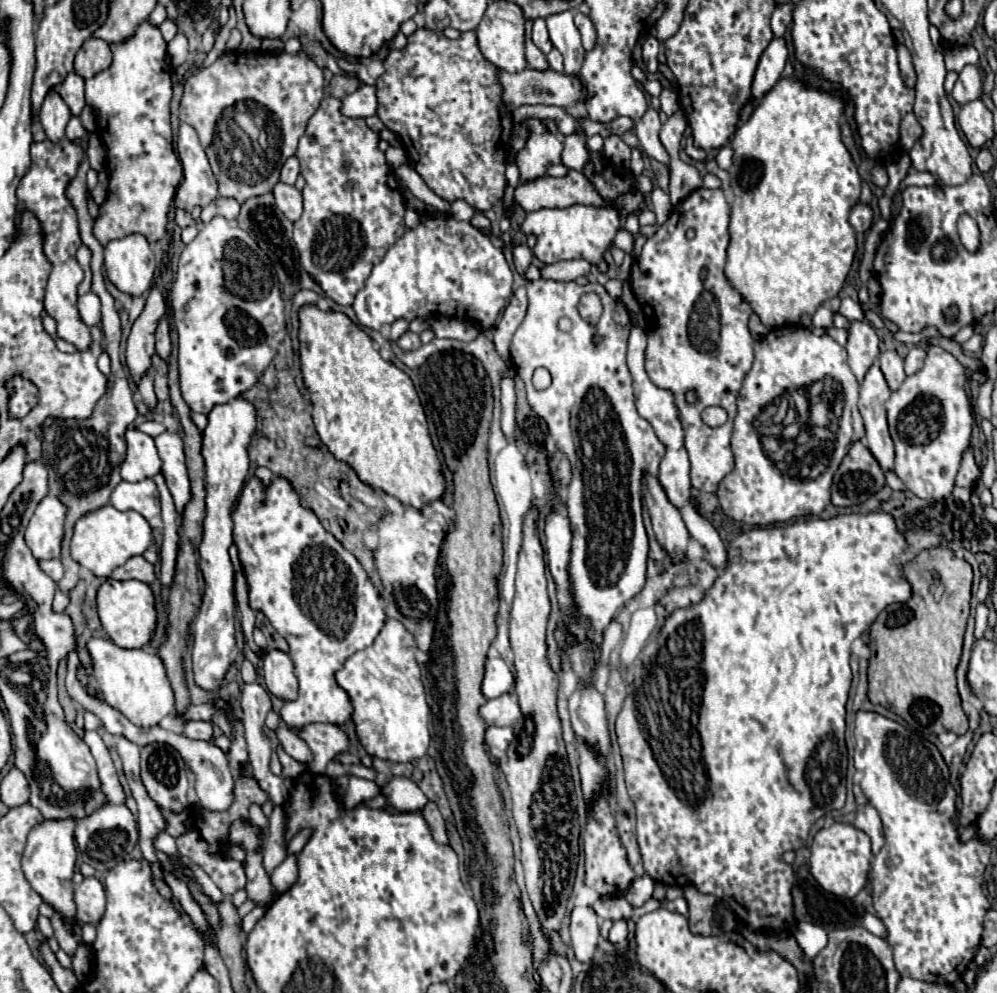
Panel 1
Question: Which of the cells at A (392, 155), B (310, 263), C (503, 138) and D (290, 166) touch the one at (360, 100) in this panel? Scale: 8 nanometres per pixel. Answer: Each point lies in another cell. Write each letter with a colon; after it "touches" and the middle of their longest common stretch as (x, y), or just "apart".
A: apart
B: touches (348, 116)
C: touches (376, 99)
D: apart

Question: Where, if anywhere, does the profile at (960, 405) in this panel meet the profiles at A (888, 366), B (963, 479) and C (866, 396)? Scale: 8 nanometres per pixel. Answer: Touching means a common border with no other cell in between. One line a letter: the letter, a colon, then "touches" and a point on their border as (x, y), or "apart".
A: touches (901, 384)
B: touches (960, 464)
C: touches (889, 431)

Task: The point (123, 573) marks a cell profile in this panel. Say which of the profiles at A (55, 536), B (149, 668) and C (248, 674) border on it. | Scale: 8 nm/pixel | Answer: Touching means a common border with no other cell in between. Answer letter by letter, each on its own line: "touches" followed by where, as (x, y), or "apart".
A: apart
B: apart
C: apart

